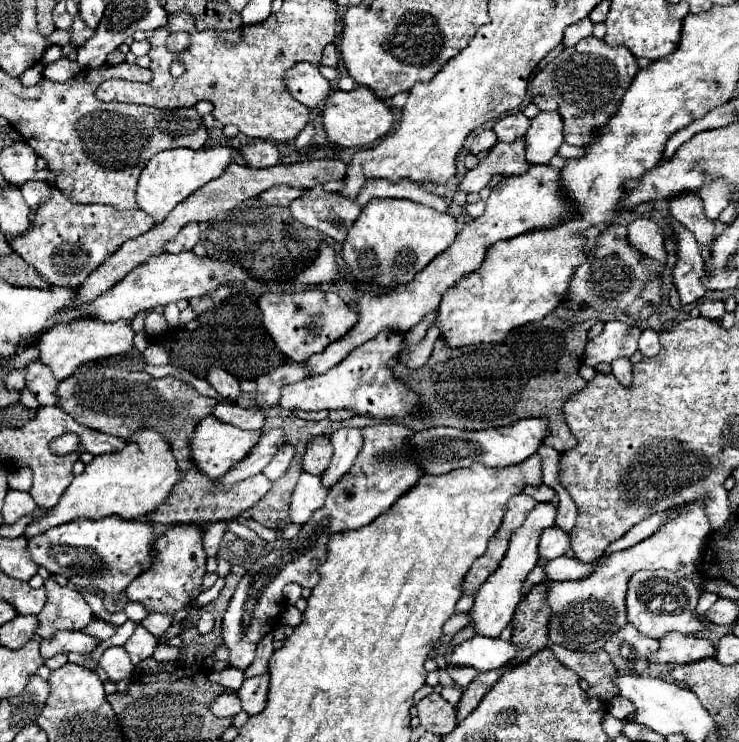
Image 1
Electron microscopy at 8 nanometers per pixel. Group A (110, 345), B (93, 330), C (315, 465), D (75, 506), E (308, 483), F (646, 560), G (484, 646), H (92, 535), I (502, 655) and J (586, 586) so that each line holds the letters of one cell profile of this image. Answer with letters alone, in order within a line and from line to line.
A B
C
D
E
F J
G I
H

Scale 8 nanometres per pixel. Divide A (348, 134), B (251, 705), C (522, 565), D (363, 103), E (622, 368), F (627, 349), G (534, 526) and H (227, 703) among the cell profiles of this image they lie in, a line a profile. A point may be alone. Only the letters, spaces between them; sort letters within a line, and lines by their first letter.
A D
B
C G
E
F
H

